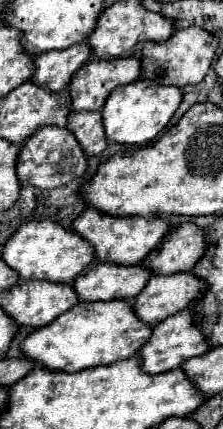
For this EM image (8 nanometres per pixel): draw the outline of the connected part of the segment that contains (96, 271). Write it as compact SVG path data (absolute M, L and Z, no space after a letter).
M97 263L89 265L73 283L73 289L79 301L113 301L127 299L131 301L149 281L151 273L143 265L113 265Z

